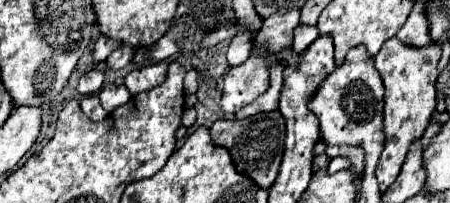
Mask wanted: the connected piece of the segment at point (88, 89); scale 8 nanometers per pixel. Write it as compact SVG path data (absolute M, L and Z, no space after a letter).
M91 69L89 73L85 73L85 75L79 79L77 91L79 91L81 95L93 95L93 93L97 93L97 91L101 89L103 79L105 79L103 71L99 71L99 69Z

